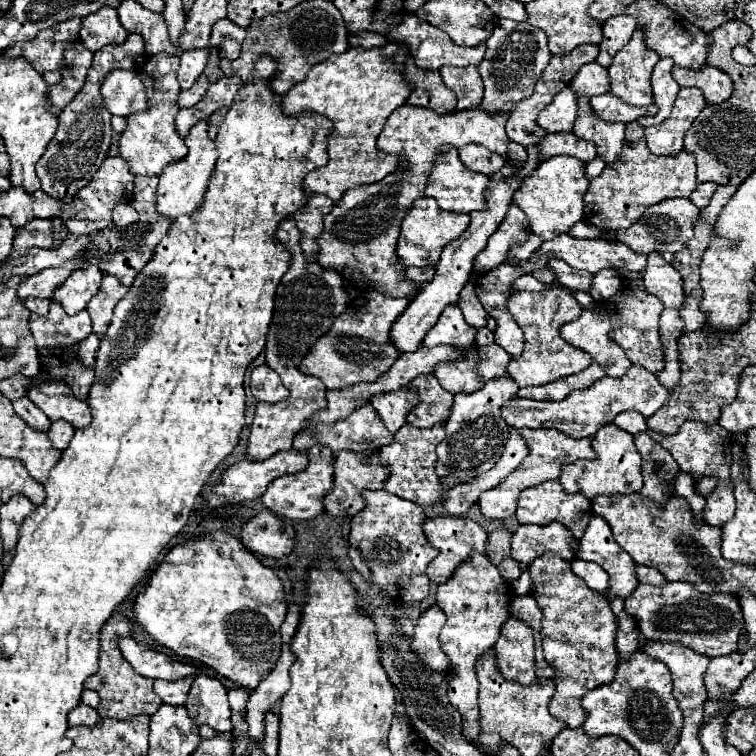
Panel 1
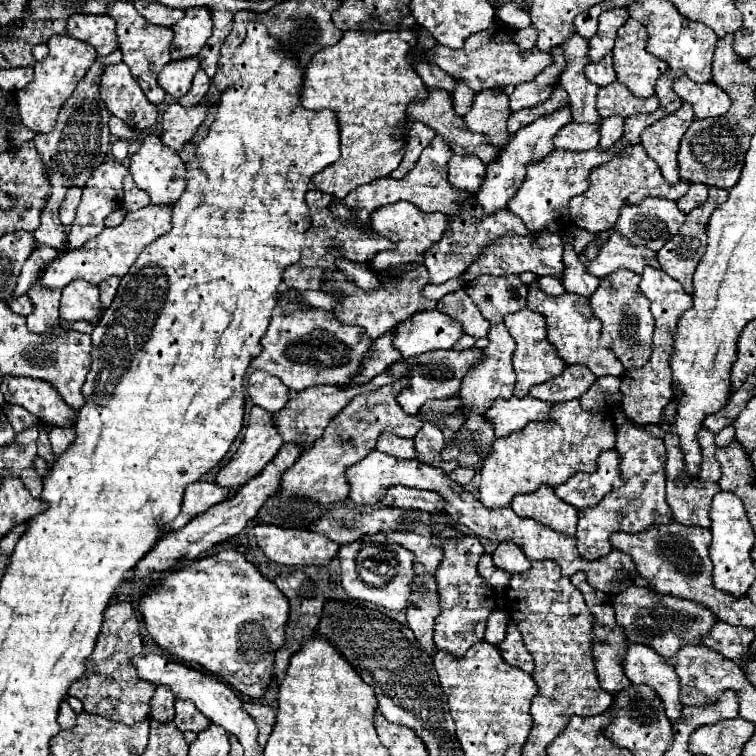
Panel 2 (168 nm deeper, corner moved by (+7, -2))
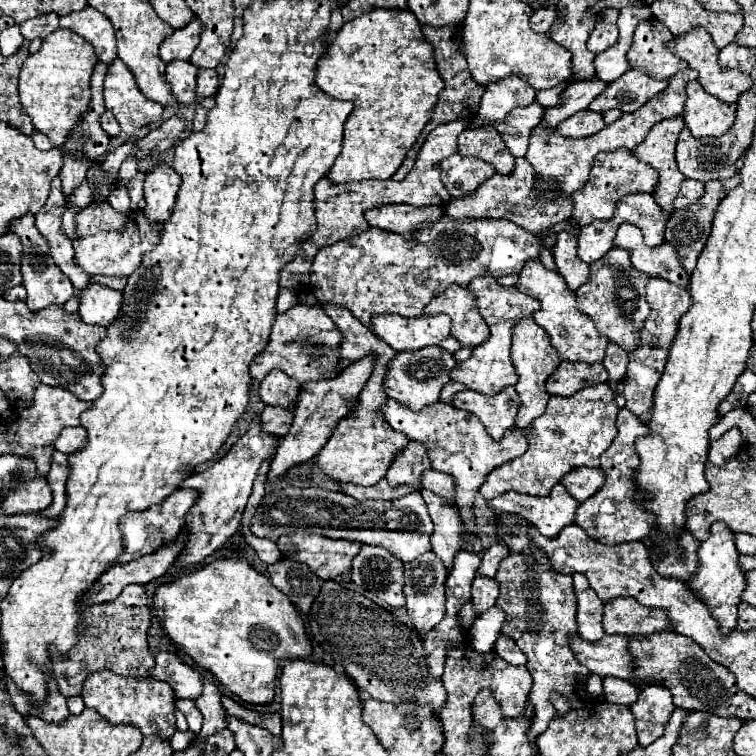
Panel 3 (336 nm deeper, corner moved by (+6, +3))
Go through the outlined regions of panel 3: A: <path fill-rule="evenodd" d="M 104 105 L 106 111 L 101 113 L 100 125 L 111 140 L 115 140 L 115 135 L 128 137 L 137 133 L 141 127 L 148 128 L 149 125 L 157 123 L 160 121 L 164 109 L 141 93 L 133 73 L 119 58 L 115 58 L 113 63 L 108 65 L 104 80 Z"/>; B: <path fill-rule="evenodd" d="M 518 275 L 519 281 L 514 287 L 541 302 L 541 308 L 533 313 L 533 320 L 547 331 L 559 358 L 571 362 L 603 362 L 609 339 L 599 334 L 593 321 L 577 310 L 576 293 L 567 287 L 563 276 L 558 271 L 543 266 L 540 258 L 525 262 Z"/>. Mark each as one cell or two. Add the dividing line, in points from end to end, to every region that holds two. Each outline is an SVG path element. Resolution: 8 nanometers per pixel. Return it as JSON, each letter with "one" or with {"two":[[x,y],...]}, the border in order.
{"A":{"two":[[106,111],[108,110],[113,115],[122,134]]},"B":"one"}

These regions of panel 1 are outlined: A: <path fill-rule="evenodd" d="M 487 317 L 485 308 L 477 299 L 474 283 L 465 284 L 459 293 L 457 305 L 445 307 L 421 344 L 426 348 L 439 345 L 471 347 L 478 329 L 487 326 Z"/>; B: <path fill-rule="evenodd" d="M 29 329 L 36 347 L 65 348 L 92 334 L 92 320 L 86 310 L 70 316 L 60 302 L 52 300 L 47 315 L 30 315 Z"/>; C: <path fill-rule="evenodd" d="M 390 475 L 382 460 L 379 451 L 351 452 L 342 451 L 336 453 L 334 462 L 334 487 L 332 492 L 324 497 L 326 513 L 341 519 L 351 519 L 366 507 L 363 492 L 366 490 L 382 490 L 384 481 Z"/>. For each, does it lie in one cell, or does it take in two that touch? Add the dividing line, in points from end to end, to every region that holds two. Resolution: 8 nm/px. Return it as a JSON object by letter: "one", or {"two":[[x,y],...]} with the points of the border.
{"A":{"two":[[457,304],[464,319],[477,329]]},"B":"one","C":"one"}

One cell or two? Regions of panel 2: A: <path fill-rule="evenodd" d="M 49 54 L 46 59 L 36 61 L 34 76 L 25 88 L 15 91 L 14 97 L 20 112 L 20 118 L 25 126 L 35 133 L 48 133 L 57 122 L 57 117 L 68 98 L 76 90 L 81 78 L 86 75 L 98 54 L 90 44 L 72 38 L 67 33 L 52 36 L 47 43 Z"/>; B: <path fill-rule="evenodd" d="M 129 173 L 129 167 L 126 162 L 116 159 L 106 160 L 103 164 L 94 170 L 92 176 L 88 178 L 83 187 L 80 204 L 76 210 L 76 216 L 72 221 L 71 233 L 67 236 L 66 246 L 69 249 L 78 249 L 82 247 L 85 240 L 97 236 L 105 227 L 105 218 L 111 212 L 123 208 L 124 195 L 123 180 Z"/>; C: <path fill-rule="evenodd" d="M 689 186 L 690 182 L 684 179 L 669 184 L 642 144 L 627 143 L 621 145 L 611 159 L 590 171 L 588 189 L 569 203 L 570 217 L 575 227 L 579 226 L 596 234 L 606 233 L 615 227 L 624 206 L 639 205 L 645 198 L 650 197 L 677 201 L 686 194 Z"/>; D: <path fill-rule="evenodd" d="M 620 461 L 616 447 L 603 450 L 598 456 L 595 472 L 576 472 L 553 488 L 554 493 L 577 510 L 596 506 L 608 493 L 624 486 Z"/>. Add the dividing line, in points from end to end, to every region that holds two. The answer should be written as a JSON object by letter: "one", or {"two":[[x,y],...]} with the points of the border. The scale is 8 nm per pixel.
{"A":"one","B":"one","C":"one","D":"one"}

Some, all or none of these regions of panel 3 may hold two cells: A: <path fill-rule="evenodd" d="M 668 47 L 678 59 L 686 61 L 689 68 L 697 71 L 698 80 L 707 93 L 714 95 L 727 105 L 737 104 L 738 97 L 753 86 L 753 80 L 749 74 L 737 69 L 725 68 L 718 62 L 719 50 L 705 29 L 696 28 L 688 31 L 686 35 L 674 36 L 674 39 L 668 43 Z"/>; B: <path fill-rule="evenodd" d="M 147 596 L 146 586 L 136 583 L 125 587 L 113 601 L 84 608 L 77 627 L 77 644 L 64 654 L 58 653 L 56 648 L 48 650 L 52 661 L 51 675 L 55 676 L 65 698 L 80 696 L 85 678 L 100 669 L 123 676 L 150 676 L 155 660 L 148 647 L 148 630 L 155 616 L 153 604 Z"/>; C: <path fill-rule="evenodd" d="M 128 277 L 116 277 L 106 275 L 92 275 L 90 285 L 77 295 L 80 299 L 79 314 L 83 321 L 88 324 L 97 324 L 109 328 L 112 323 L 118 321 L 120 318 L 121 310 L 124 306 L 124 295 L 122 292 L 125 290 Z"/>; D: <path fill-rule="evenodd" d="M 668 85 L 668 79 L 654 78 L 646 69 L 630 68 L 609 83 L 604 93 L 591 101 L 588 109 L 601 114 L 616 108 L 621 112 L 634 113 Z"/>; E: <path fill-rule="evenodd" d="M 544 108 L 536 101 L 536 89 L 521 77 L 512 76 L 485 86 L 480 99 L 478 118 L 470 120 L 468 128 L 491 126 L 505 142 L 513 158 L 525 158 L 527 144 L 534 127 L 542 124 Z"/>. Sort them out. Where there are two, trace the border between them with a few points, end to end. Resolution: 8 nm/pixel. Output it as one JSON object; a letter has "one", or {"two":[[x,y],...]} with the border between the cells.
{"A":"one","B":"one","C":{"two":[[92,283],[95,282],[109,286],[121,292]]},"D":"one","E":{"two":[[535,101],[524,106],[515,106],[503,120],[498,122],[477,118]]}}

